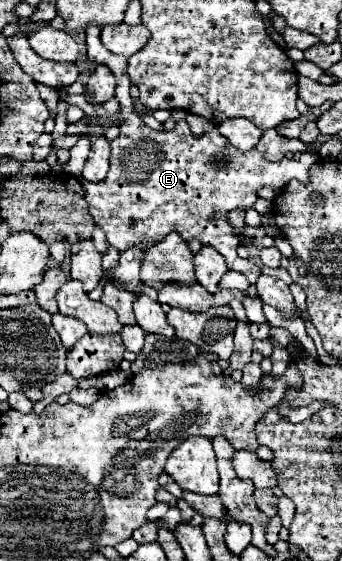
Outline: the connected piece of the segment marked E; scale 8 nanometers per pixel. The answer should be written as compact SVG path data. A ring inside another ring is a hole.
M86 26L86 48L92 62L108 66L116 76L116 98L122 106L118 112L120 134L110 142L112 156L108 178L100 184L82 180L96 226L104 230L108 242L118 252L124 252L124 248L134 244L142 250L150 248L170 232L178 232L184 240L198 238L202 244L216 248L224 256L226 266L230 270L242 272L250 282L250 288L244 292L248 322L264 324L266 318L262 314L262 300L256 292L260 268L252 260L244 260L236 254L240 238L234 236L232 224L228 222L228 212L236 208L252 208L258 198L256 190L260 186L280 190L284 184L288 184L288 180L294 178L306 184L310 166L318 160L318 156L314 152L304 152L294 160L284 158L280 162L268 162L256 148L244 154L236 152L236 148L232 148L232 144L228 144L228 140L218 132L194 138L186 122L178 122L172 132L156 132L148 128L138 114L134 114L130 80L126 74L128 60L126 56L112 54L104 48L100 42L100 26ZM220 148L228 148L228 156L232 156L228 168L212 168L212 156L220 152Z

